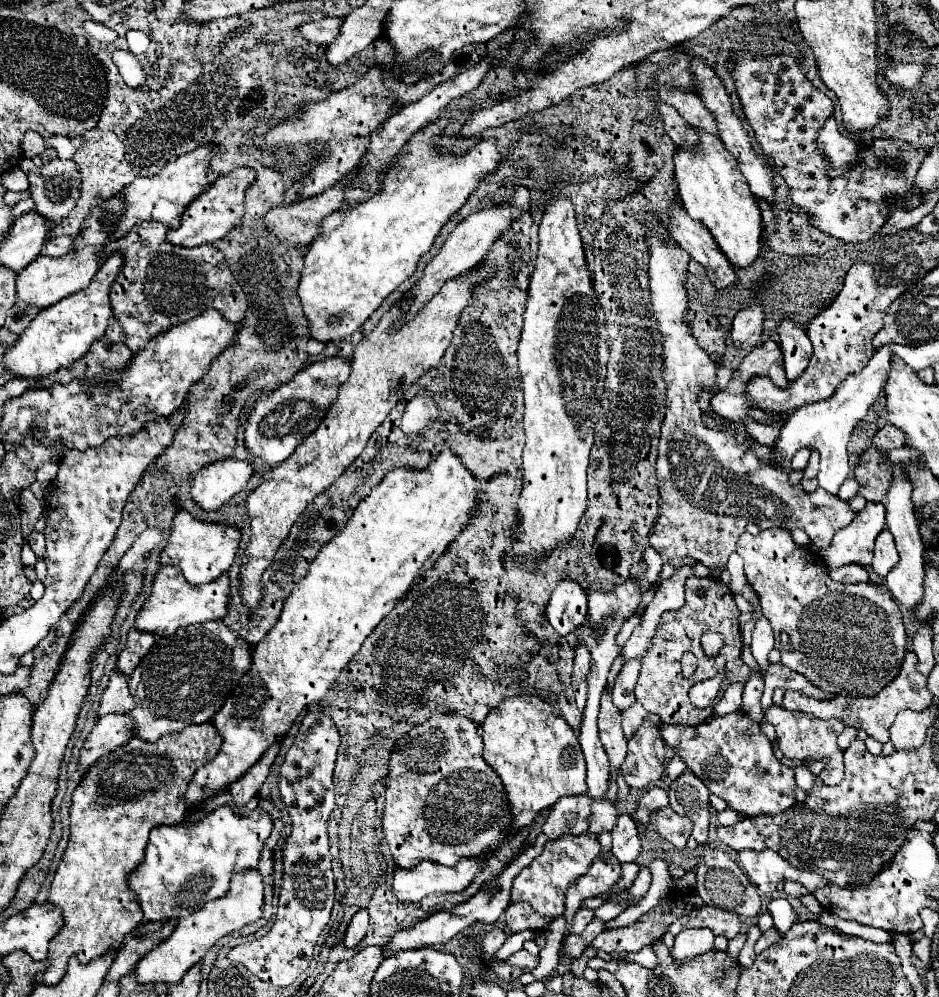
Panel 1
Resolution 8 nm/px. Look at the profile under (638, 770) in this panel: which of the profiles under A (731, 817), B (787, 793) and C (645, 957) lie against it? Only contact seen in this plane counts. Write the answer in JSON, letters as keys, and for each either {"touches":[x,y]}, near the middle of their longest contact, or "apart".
{"A":"apart","B":{"touches":[660,735]},"C":"apart"}

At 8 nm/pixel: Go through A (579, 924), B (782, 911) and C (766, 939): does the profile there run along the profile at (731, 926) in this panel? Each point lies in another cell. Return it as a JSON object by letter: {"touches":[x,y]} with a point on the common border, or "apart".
{"A":"apart","B":"apart","C":"apart"}

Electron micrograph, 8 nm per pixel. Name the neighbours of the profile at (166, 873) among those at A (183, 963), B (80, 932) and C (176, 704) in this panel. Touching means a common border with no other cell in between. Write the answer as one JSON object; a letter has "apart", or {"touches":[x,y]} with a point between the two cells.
{"A":{"touches":[218,897]},"B":{"touches":[141,862]},"C":"apart"}

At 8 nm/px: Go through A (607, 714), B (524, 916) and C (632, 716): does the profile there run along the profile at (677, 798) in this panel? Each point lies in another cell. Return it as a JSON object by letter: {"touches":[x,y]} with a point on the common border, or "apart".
{"A":"apart","B":"apart","C":"apart"}

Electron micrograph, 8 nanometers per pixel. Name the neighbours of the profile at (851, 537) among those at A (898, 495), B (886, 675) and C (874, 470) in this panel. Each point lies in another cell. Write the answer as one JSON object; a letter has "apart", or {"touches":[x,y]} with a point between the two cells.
{"A":{"touches":[885,514]},"B":{"touches":[823,561]},"C":{"touches":[876,501]}}

